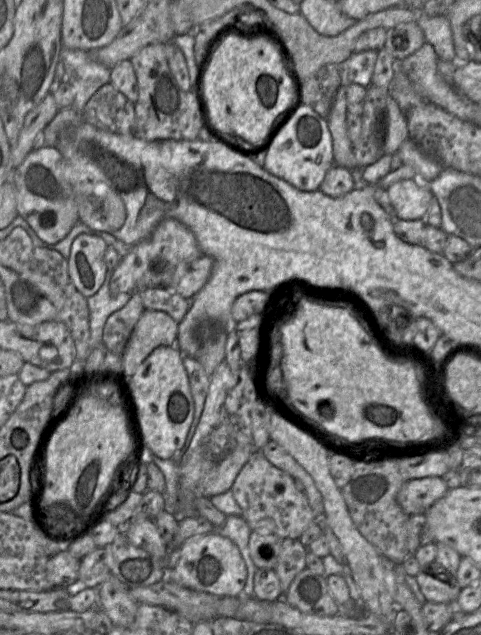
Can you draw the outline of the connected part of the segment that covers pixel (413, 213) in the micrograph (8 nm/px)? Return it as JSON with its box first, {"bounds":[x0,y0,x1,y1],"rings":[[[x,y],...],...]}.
{"bounds":[386,176,434,220],"rings":[[[417,176],[415,179],[395,182],[386,191],[394,211],[394,217],[399,220],[424,220],[430,201],[434,198],[427,184],[417,179]]]}

